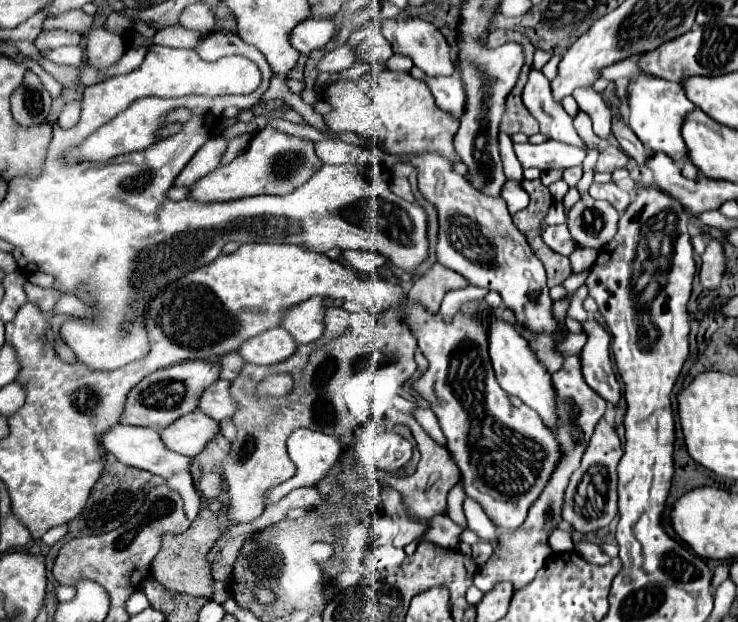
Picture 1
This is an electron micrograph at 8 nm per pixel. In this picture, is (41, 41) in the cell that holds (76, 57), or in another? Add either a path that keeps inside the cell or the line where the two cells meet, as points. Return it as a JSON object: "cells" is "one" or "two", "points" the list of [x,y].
{"cells":"two","points":[[41,57],[44,55],[46,51],[52,51],[59,47],[82,45]]}

